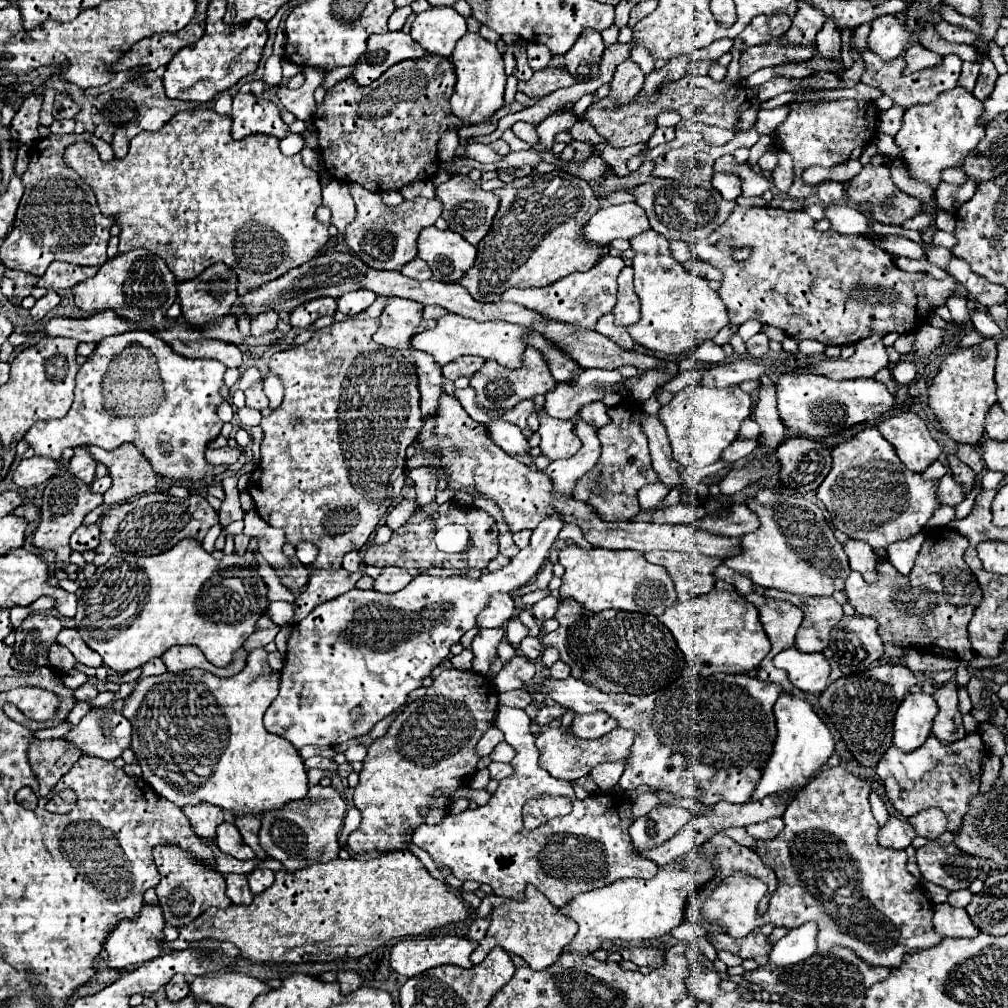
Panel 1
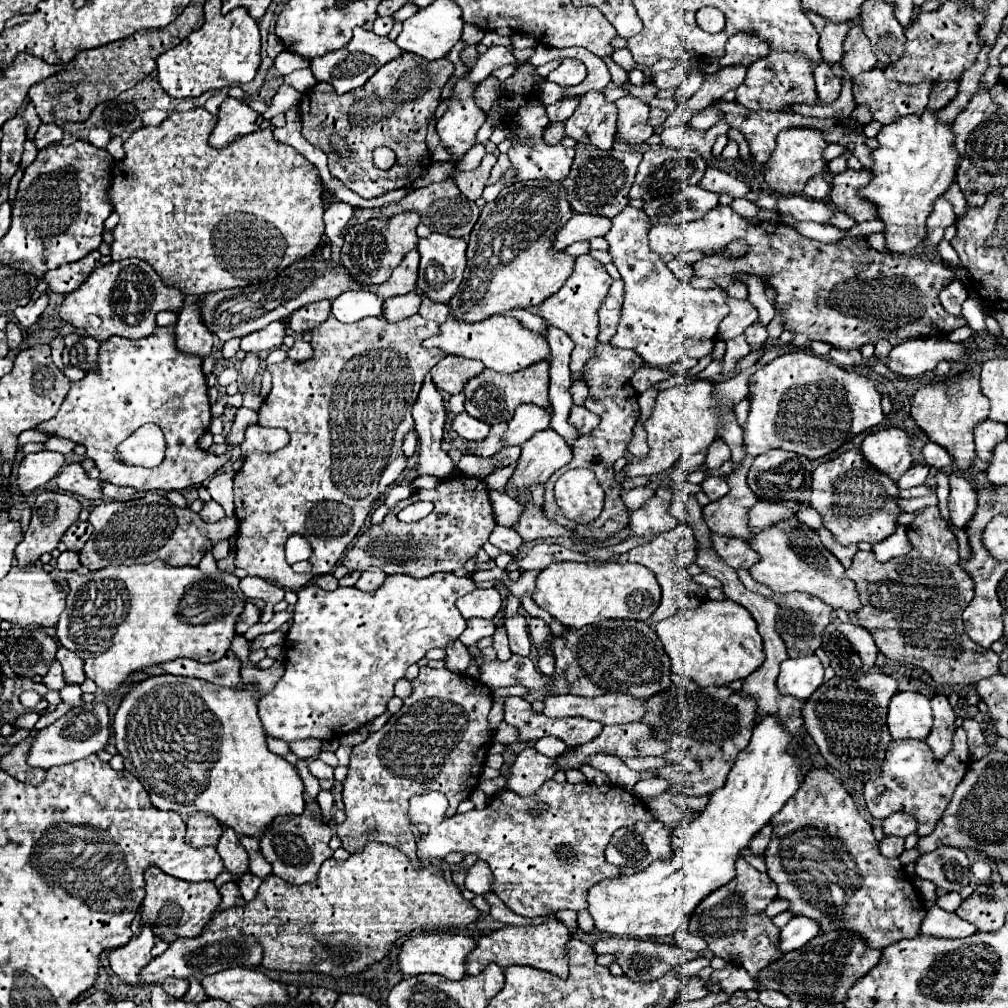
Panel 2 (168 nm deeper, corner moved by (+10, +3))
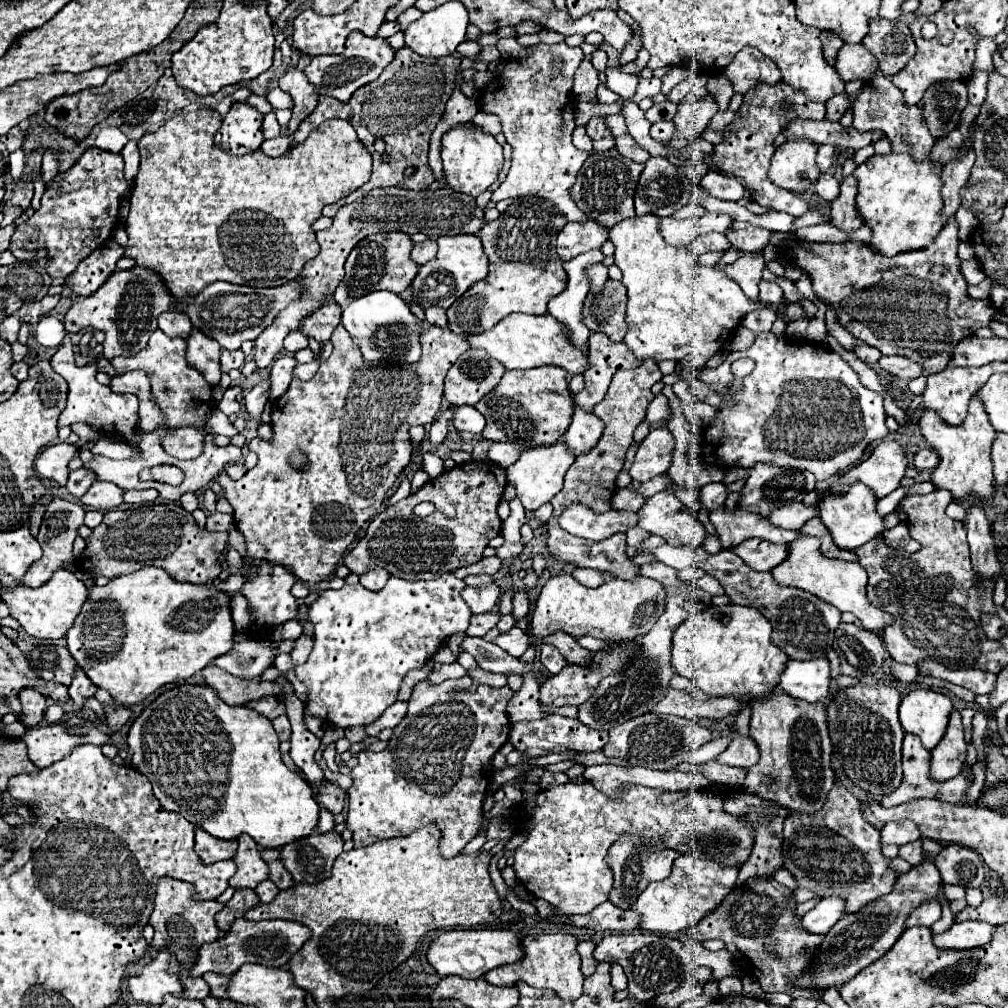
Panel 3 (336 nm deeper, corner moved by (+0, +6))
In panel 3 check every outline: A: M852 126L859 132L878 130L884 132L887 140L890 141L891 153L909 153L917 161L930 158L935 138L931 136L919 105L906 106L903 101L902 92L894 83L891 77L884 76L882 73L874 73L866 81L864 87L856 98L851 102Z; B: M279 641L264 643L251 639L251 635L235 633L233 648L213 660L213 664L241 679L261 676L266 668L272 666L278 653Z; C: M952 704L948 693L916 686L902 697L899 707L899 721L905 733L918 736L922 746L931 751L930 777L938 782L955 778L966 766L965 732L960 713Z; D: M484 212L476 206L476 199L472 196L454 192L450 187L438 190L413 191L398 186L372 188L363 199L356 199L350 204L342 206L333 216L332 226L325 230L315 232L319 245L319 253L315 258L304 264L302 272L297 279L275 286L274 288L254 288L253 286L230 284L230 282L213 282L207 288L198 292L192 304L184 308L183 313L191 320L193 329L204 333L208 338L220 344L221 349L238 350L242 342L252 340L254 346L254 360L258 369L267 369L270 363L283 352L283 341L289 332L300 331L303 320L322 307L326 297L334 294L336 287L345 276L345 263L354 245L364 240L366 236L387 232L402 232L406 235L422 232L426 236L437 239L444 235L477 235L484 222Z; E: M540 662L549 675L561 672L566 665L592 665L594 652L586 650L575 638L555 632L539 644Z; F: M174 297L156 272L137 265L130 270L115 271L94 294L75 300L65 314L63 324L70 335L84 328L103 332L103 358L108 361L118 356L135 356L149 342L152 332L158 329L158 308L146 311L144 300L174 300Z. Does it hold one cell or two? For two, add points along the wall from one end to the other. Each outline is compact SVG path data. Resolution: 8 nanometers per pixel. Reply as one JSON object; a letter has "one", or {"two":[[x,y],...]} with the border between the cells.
{"A":"one","B":"one","C":{"two":[[954,711],[949,716],[945,733],[931,751]]},"D":{"two":[[297,279],[300,295],[286,305],[253,341]]},"E":{"two":[[542,642],[553,645],[567,664]]},"F":"one"}

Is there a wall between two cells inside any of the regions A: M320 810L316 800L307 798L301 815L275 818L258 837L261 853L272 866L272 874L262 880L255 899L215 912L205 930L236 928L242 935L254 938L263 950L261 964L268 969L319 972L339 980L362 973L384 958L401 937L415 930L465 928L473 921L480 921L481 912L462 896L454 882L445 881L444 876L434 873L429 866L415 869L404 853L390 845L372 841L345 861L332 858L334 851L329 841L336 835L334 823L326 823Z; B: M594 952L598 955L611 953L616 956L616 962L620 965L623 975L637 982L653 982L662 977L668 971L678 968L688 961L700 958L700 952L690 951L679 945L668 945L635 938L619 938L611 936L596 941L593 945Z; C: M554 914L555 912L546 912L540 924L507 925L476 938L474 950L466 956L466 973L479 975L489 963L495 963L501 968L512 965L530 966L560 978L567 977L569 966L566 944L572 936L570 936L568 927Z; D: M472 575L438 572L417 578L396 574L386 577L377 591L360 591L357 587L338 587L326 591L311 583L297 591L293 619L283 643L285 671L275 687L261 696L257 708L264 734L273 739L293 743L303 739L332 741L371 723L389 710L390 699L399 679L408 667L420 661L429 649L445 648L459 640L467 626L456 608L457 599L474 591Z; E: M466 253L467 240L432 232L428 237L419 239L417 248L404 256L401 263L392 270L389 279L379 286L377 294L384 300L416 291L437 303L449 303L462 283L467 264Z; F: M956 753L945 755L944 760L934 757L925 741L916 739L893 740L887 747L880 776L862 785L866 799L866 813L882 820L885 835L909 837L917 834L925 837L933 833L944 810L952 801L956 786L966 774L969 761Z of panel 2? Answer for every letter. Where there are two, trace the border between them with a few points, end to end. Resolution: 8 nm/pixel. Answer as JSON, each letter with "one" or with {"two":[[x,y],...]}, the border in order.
{"A":{"two":[[331,858],[319,867],[314,880],[304,884],[292,884],[272,874]]},"B":"one","C":"one","D":"one","E":{"two":[[417,248],[419,258],[415,282],[416,290]]},"F":{"two":[[882,820],[894,811],[908,812],[916,820],[917,833]]}}

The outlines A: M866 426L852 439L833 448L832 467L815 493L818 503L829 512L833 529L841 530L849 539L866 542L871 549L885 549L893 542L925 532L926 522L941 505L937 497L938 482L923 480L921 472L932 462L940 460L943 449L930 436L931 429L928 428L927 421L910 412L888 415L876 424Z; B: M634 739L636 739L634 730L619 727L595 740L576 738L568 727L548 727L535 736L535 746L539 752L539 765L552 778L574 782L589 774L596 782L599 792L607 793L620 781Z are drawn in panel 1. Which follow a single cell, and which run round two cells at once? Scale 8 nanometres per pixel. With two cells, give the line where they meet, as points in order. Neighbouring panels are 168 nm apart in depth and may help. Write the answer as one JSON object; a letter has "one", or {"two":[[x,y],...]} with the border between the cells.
{"A":{"two":[[876,424],[879,433],[893,448],[895,455],[907,467],[914,472],[920,473]]},"B":{"two":[[626,759],[603,762],[596,765],[588,773]]}}

